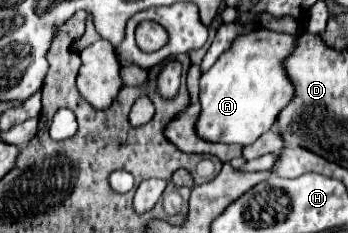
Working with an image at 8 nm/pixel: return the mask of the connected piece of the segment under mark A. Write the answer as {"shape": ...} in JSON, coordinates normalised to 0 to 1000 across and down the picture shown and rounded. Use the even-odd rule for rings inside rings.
{"shape":[[[736,99],[730,124],[713,124],[672,167],[661,210],[626,245],[626,262],[592,305],[575,339],[575,451],[580,485],[569,511],[569,579],[580,579],[598,605],[632,605],[632,614],[684,614],[684,622],[724,622],[747,579],[764,562],[782,562],[799,528],[805,476],[833,442],[845,408],[845,356],[833,356],[833,330],[822,322],[816,262],[839,236],[845,202],[856,185],[856,150],[845,142],[810,142],[782,133],[770,116],[747,116]]]}

